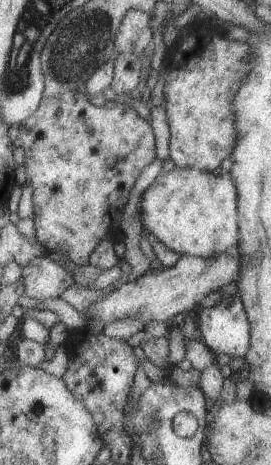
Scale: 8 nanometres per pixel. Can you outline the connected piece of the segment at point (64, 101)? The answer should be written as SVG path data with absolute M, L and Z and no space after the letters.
M84 91L66 92L62 95L44 98L37 111L28 119L25 119L19 125L19 136L16 144L23 148L25 152L25 173L27 174L27 183L33 191L32 201L34 204L33 212L34 227L36 230L36 239L45 247L47 253L63 253L75 266L87 266L89 258L96 246L106 238L110 238L113 243L117 242L117 237L122 236L120 231L121 221L124 217L124 208L128 203L128 198L135 182L140 177L145 167L148 167L156 159L156 137L152 131L152 126L148 121L143 120L136 113L134 108L126 104L117 104L113 109L104 107L95 107Z

